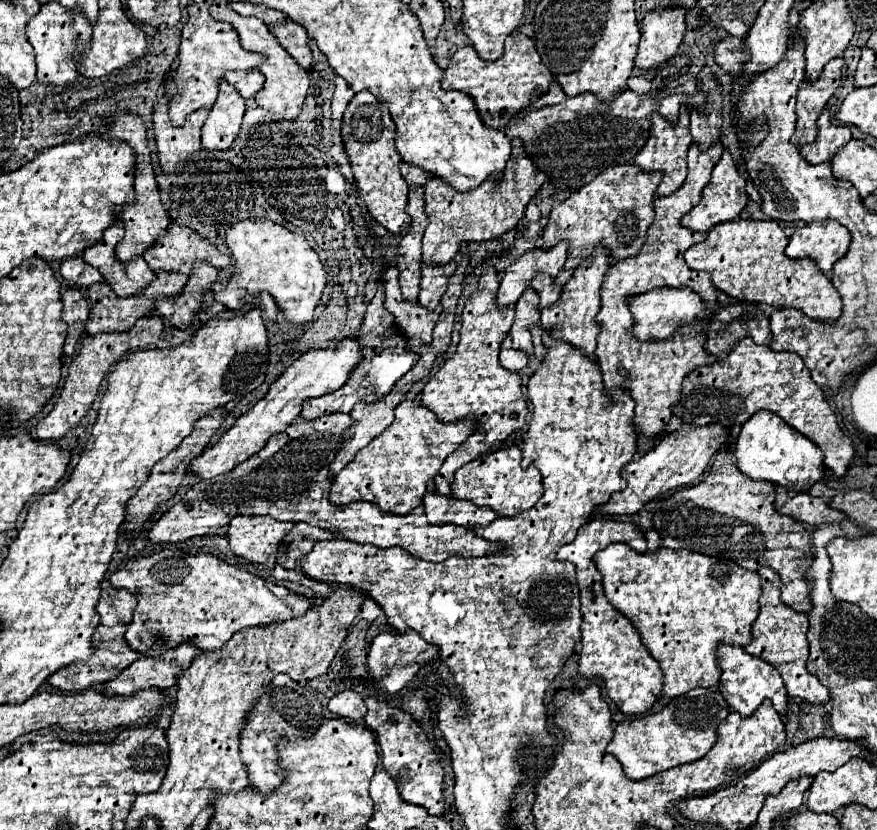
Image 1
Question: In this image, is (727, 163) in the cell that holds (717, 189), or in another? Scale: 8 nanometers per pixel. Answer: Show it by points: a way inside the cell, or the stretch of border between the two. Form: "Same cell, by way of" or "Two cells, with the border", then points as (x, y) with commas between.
Same cell, by way of (719, 188), (729, 176)

